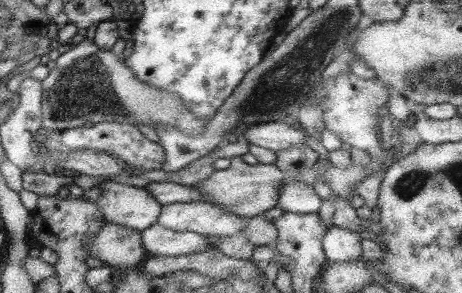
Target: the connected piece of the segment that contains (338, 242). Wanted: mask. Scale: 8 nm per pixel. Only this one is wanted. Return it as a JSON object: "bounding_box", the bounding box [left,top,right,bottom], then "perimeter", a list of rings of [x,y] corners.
{"bounding_box":[321,225,361,264],"perimeter":[[[331,225],[324,233],[321,248],[325,259],[333,264],[353,262],[361,258],[359,234],[346,228]]]}

